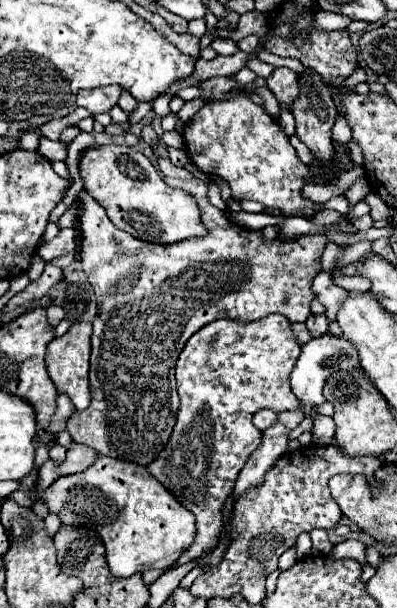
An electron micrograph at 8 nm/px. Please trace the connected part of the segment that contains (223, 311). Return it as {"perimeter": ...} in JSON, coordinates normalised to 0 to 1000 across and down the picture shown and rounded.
{"perimeter":[[[411,293],[426,306],[471,313],[491,322],[511,368],[526,378],[511,391],[481,391],[451,401],[385,401],[335,391],[330,385],[290,375],[270,359],[264,345],[214,316],[194,319],[199,332],[199,378],[204,378],[204,434],[219,451],[239,487],[244,487],[244,520],[234,526],[234,576],[229,576],[229,664],[209,678],[189,678],[169,707],[179,724],[239,737],[259,750],[340,760],[370,766],[421,730],[431,707],[446,691],[446,638],[441,638],[441,595],[456,582],[466,563],[516,533],[582,523],[592,530],[637,530],[678,516],[713,516],[733,530],[768,530],[783,516],[783,497],[793,484],[783,477],[788,457],[809,447],[809,421],[829,398],[889,401],[904,391],[879,388],[859,378],[824,378],[814,385],[778,385],[758,391],[688,398],[668,395],[652,378],[622,378],[577,365],[567,349],[542,342],[521,329],[521,299],[481,293]]]}

